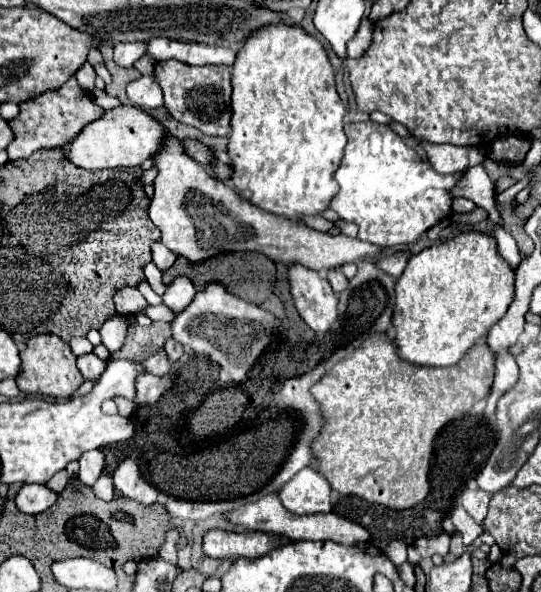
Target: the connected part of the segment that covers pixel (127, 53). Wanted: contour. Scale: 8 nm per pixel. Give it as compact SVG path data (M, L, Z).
M130 42L130 44L114 44L114 62L122 68L130 68L140 56L146 54L146 42Z

